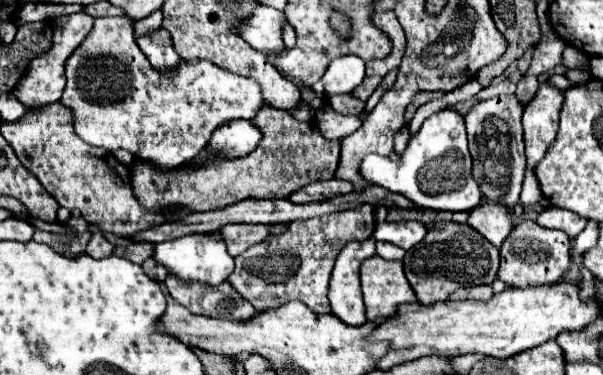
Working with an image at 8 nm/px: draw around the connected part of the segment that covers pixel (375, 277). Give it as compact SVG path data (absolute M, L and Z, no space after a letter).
M380 256L368 258L360 268L366 318L384 320L396 316L400 304L418 302L412 286L404 276L402 262L384 260Z

